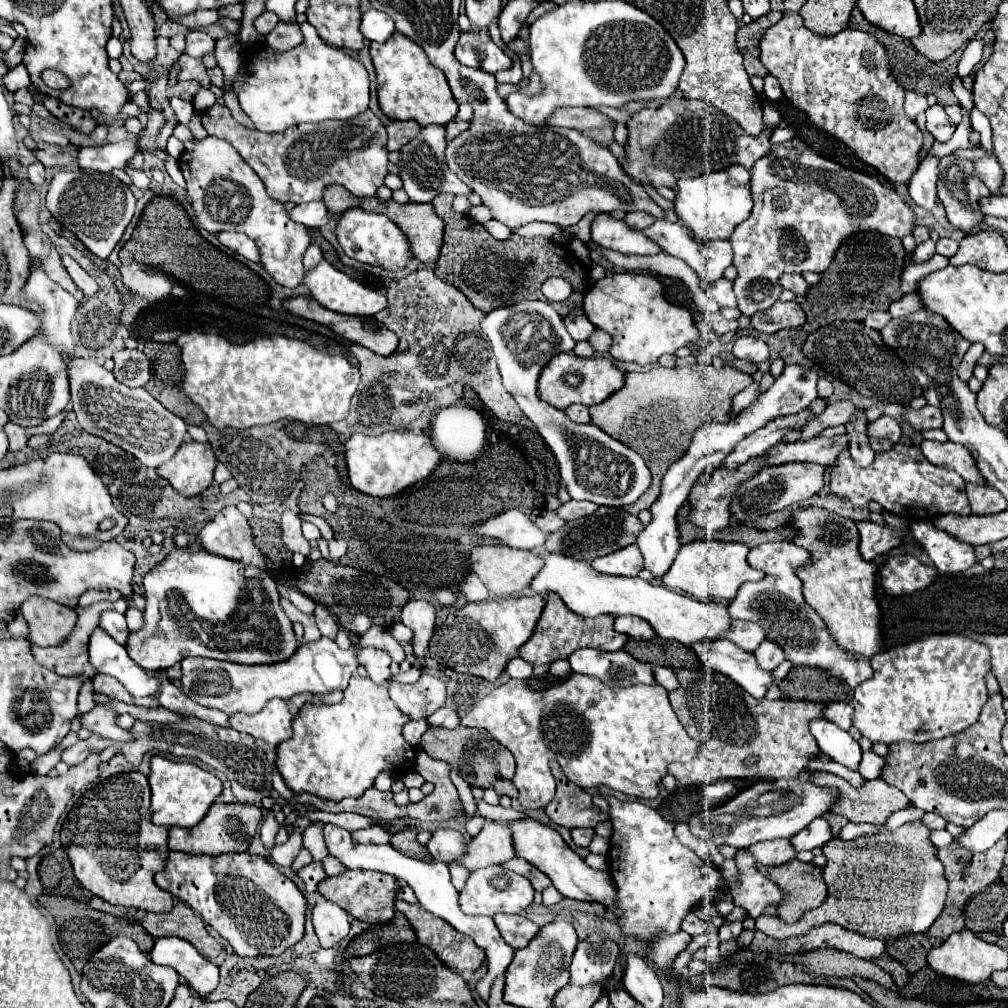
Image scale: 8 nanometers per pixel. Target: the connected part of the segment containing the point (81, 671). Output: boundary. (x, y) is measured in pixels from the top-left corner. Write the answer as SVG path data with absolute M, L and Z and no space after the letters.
M124 598L116 600L116 602L96 602L96 604L90 604L88 608L80 608L78 606L78 620L76 620L76 626L74 630L68 634L68 638L64 640L64 644L60 646L48 646L48 648L42 648L42 646L32 646L32 654L36 658L36 662L60 676L86 676L88 680L94 680L98 676L98 672L94 670L94 666L90 664L88 660L88 638L92 634L92 630L98 626L100 622L100 616L104 610L116 610L116 612L126 612L128 604Z

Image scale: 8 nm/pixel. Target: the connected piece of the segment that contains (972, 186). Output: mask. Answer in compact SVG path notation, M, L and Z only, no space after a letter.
M954 156L940 158L938 162L938 198L946 208L946 218L950 224L964 234L970 234L972 228L980 226L984 220L984 214L980 212L980 198L988 196L990 190L984 186L982 180L976 180L976 174L972 172L970 160L958 160Z

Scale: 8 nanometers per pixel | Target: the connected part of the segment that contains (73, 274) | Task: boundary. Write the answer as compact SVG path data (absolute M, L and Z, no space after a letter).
M64 254L62 256L62 266L66 268L66 272L74 280L74 284L84 292L84 296L94 296L96 294L96 288L98 288L96 280L88 272L84 272L74 258L70 258L68 254Z

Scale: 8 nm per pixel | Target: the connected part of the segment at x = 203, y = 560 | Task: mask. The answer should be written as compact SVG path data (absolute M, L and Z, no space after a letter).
M176 548L164 562L144 576L144 588L144 626L130 632L126 640L128 656L144 670L166 670L188 656L240 664L278 664L288 660L300 646L292 622L280 606L276 582L266 570L248 568L246 564L236 564L236 560L220 560L220 556L208 556L208 552L200 550L190 552L188 548Z

